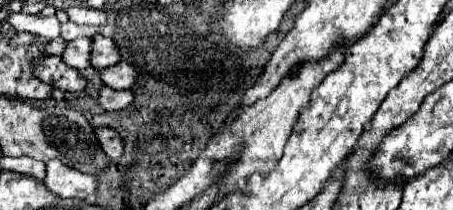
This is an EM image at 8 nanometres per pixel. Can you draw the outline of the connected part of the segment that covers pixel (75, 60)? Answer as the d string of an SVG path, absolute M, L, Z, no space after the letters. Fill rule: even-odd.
M79 37L73 39L65 45L65 51L61 55L61 59L75 69L87 69L89 67L89 53L91 53L91 39L89 37Z

